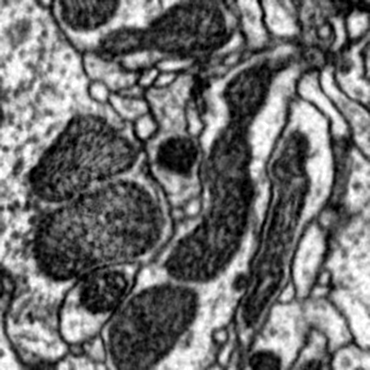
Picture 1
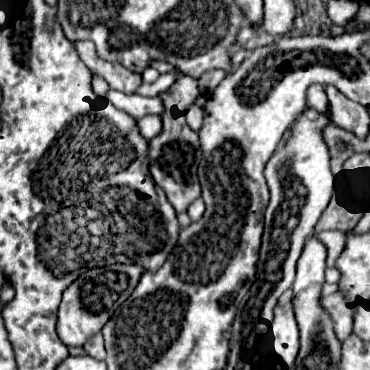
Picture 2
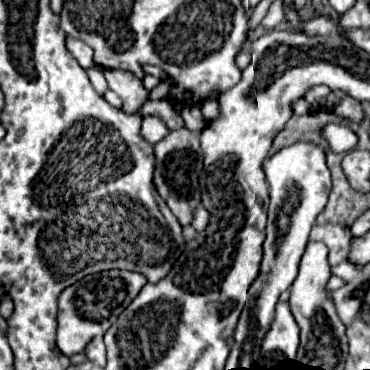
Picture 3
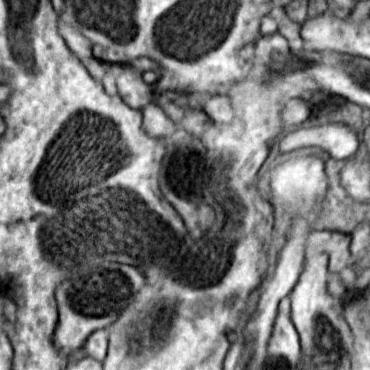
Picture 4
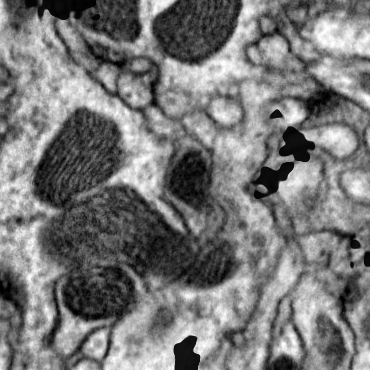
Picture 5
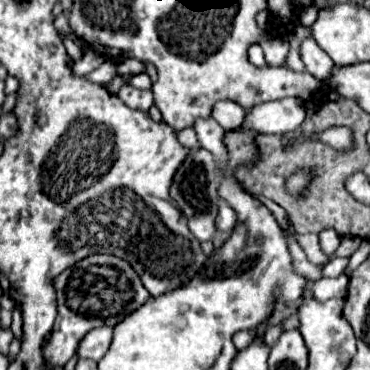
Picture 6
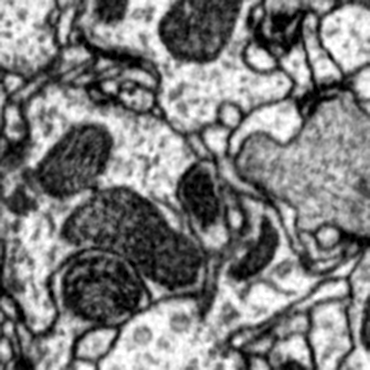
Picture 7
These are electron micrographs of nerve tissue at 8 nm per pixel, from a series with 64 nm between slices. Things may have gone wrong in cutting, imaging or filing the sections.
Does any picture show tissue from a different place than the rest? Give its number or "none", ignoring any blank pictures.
none

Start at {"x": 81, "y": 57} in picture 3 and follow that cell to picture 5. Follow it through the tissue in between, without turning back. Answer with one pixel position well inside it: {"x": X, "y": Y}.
{"x": 71, "y": 36}

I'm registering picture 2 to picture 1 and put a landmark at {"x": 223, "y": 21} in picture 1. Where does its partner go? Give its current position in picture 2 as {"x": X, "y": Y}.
{"x": 223, "y": 21}

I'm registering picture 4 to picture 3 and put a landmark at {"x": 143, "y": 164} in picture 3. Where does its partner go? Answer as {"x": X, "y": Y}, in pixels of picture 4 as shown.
{"x": 143, "y": 158}

